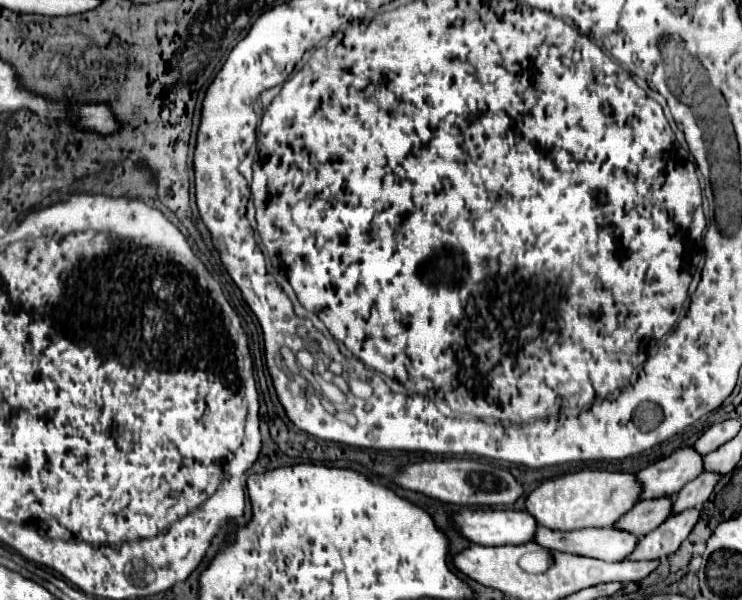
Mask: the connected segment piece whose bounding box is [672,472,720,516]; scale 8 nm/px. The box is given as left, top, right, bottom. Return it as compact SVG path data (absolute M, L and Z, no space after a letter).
M702 472L698 478L688 482L678 494L676 494L676 504L672 506L672 514L680 514L688 508L700 508L712 494L716 482L720 480L718 474Z

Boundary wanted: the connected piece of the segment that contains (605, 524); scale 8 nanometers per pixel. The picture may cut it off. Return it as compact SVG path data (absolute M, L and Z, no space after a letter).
M582 470L554 480L546 480L526 496L526 512L530 512L538 526L552 530L580 530L580 528L610 528L622 514L626 514L640 494L640 484L634 474Z

